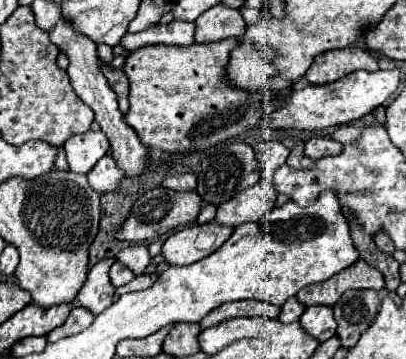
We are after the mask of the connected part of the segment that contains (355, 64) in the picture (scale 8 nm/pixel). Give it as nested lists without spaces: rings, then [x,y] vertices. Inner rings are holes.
[[[355,46],[327,50],[313,60],[305,78],[309,84],[329,84],[357,70],[367,70],[367,72],[379,70],[379,58]]]

